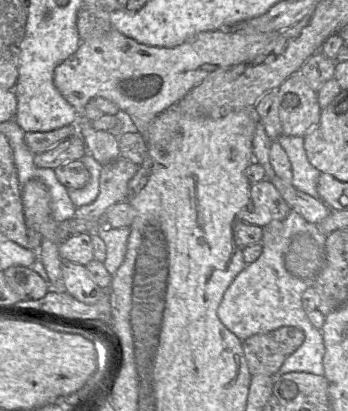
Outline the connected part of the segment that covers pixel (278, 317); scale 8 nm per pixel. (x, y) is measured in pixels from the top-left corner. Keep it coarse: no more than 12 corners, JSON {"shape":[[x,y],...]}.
{"shape":[[293,210],[263,227],[260,257],[218,307],[242,342],[282,326],[304,342],[277,375],[325,373],[302,294],[326,237]]}

